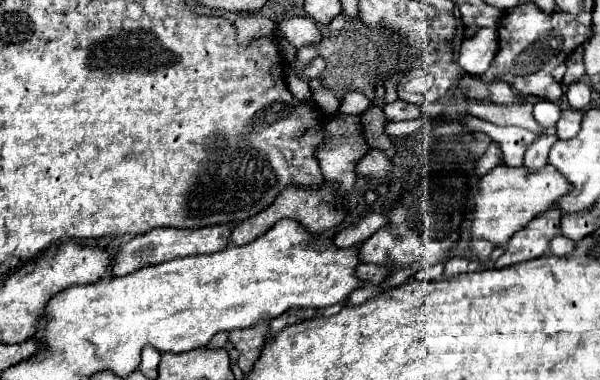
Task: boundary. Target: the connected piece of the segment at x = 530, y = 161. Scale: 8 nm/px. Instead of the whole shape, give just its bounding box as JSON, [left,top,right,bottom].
[524,136,558,170]

